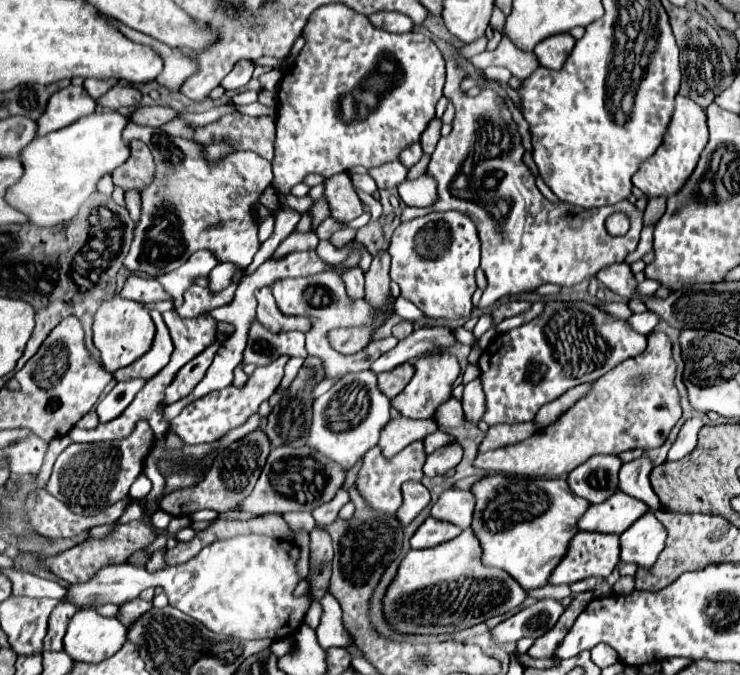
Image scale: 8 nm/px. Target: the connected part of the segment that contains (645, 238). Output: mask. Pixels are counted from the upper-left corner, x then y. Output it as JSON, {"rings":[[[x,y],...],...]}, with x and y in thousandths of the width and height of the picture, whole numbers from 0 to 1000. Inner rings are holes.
{"rings":[[[869,335],[869,341],[866,341],[866,359],[864,359],[861,370],[847,379],[845,388],[853,391],[853,388],[869,382],[869,376],[874,376],[880,370],[880,364],[882,364],[882,338],[880,335]]]}

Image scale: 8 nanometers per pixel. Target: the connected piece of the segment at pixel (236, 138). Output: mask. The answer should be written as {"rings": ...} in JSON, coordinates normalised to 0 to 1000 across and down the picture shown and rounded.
{"rings":[[[309,169],[296,175],[293,181],[285,181],[280,187],[266,187],[253,182],[247,176],[238,175],[231,181],[220,185],[218,193],[227,200],[243,201],[266,213],[280,213],[282,207],[312,207],[318,213],[318,222],[339,222],[347,225],[350,231],[355,231],[358,237],[369,237],[369,210],[372,210],[372,178],[361,175],[361,172],[350,172],[350,175],[339,175],[331,169]]]}

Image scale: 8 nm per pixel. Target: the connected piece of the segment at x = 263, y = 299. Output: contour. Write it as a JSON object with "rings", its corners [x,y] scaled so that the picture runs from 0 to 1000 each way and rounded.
{"rings":[[[364,424],[361,427],[350,427],[345,433],[347,439],[347,471],[350,477],[364,486],[366,492],[388,492],[388,489],[407,489],[412,492],[418,486],[418,474],[409,468],[385,468],[377,462],[369,439],[364,436]]]}

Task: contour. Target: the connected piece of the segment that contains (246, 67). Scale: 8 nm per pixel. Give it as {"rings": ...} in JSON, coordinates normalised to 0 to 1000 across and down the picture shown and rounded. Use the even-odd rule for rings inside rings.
{"rings":[[[326,89],[323,95],[318,95],[318,104],[312,104],[312,110],[301,116],[299,127],[304,133],[320,133],[339,119],[339,110],[342,110],[342,92],[339,89]]]}

